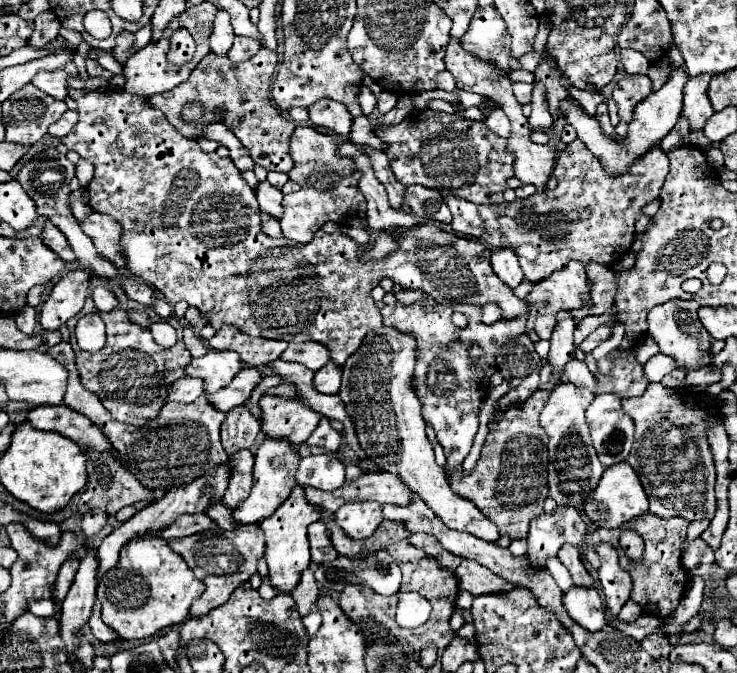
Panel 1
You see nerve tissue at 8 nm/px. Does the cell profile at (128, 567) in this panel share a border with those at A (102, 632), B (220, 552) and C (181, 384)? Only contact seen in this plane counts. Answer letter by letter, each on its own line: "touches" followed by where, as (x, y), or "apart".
A: touches (104, 621)
B: touches (192, 572)
C: apart

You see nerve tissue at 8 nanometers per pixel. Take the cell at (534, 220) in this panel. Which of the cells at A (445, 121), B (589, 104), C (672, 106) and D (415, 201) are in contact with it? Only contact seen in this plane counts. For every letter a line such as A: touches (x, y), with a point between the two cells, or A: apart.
A: touches (473, 202)
B: apart
C: touches (601, 162)
D: touches (448, 208)

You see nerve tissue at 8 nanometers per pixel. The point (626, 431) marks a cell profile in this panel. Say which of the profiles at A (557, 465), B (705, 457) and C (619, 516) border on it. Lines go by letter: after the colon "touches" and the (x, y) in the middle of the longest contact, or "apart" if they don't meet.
A: touches (590, 433)
B: touches (633, 423)
C: touches (615, 464)

